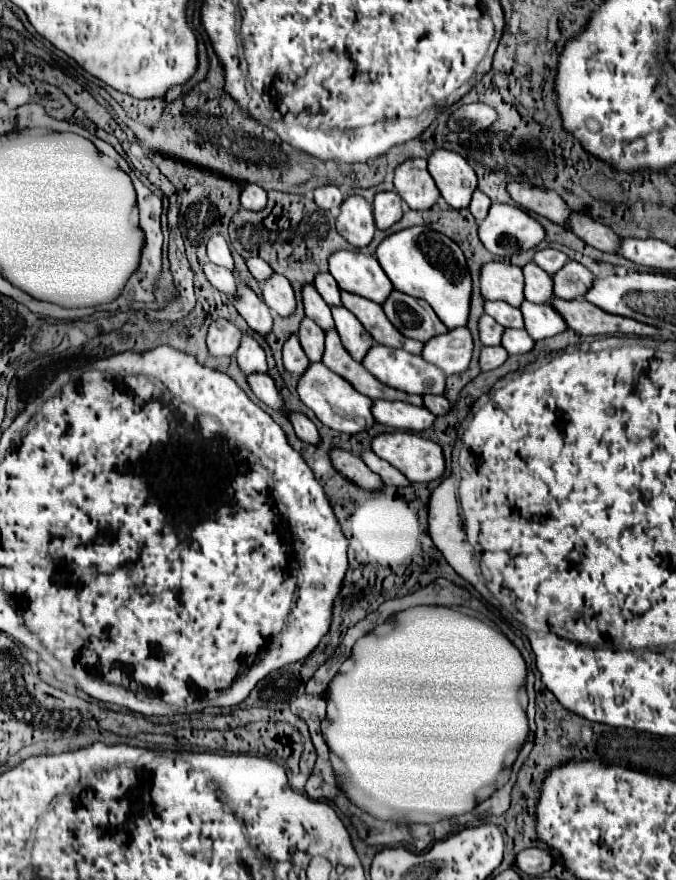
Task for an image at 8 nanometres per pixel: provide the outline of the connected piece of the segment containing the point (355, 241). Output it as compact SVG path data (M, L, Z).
M349 197L341 205L337 231L353 247L367 247L375 235L373 207L363 197Z

